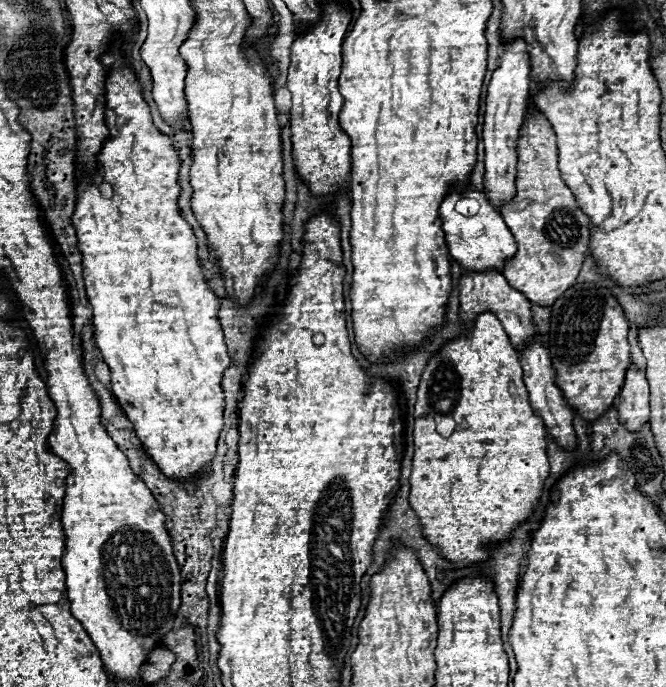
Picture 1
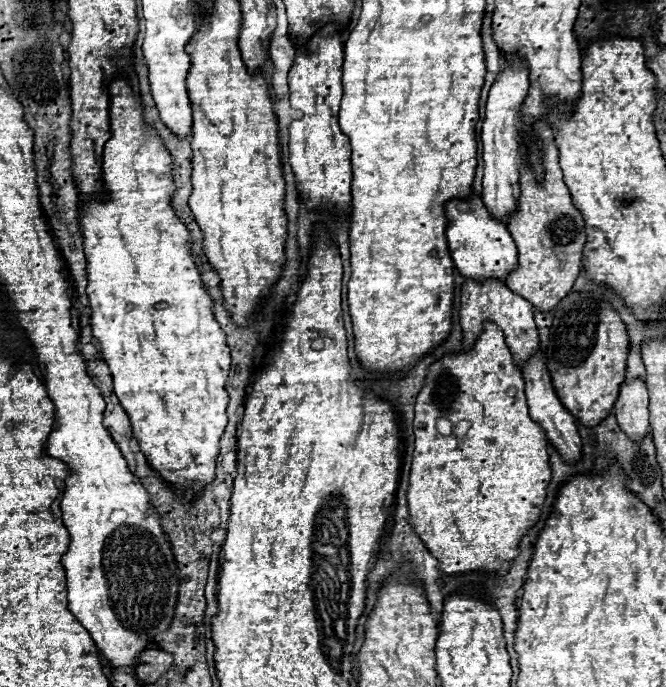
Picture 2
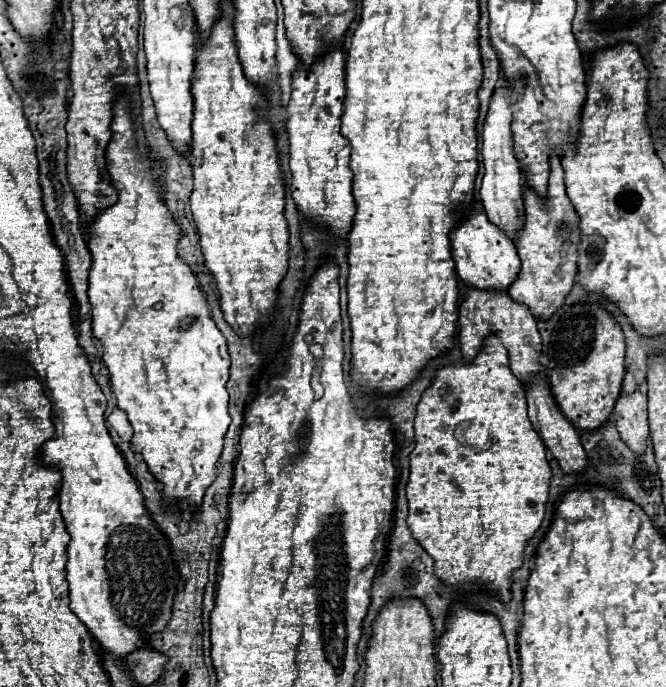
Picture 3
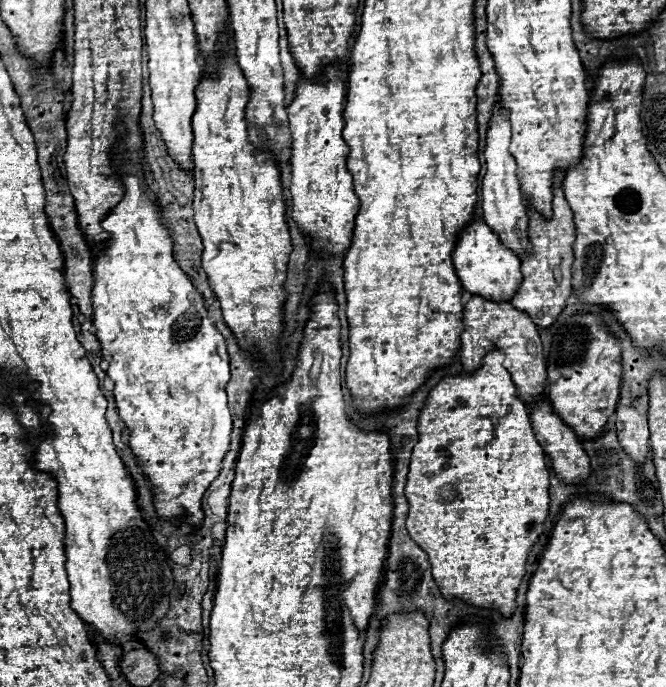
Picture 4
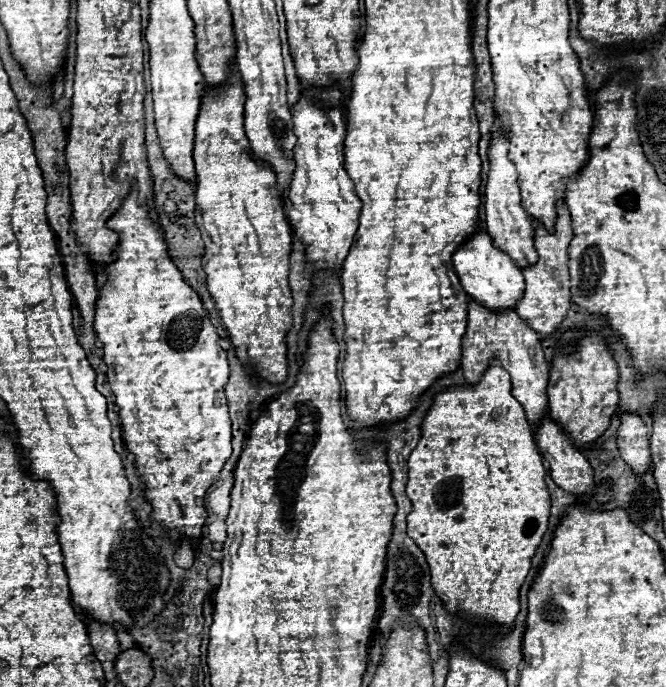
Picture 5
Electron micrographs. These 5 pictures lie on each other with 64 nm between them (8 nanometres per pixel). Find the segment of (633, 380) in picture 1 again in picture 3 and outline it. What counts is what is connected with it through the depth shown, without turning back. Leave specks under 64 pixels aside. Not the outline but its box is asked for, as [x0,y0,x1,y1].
[614,390,650,454]

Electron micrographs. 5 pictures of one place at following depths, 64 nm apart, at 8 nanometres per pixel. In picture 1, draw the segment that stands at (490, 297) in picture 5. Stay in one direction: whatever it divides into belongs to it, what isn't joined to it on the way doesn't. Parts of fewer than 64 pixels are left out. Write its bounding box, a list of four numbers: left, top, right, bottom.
[440,186,516,270]

